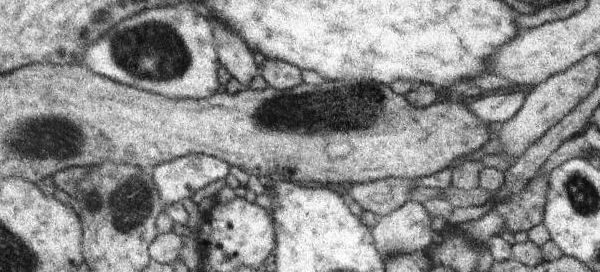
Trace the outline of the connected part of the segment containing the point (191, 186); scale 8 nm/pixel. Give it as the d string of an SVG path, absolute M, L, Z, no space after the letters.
M191 154L160 163L151 169L165 205L190 199L200 188L230 179L230 163L207 154Z

